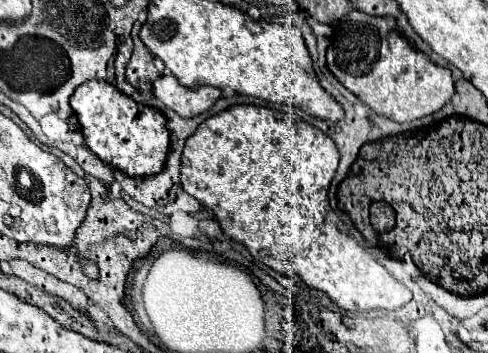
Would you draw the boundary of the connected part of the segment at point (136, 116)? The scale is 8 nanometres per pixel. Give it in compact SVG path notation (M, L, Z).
M87 81L71 95L71 107L79 119L85 145L107 165L129 177L157 175L167 157L169 131L167 119L159 109L135 103L105 81Z

